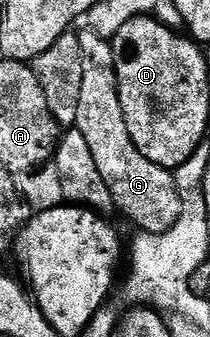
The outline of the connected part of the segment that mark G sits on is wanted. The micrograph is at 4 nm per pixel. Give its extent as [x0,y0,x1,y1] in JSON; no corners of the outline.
[76,31,181,233]

